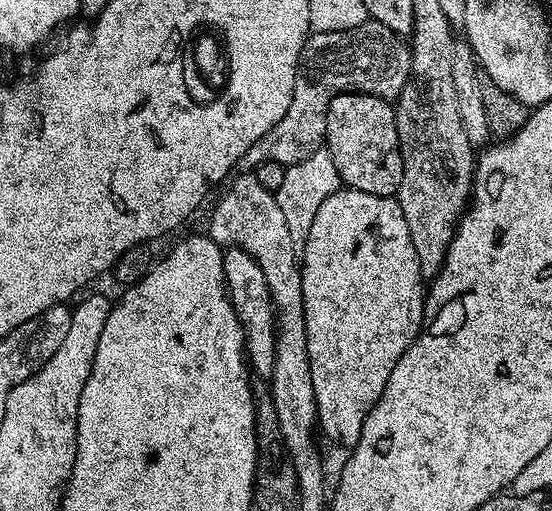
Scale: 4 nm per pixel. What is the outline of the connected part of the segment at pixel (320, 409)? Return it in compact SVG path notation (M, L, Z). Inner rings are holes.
M340 188L329 196L317 210L312 228L301 243L301 292L318 429L322 437L324 434L346 448L354 448L361 440L365 416L385 392L385 384L389 384L389 372L397 368L397 360L425 325L425 279L398 201L350 188Z

